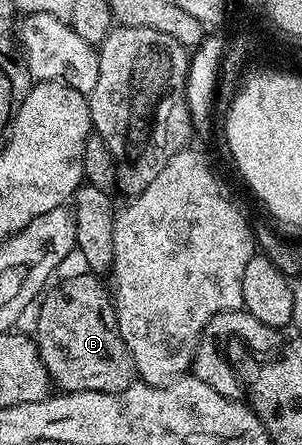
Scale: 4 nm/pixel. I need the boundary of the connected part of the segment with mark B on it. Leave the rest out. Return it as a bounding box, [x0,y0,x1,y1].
[35,274,135,393]

